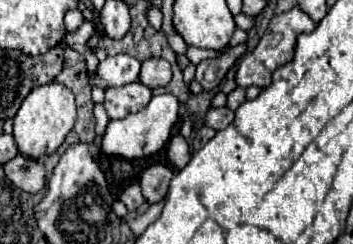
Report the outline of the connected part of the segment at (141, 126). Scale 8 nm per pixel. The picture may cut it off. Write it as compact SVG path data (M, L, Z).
M160 94L150 100L140 112L126 116L124 120L110 120L104 134L102 134L102 152L110 156L120 156L126 160L146 158L156 154L170 138L172 126L178 120L178 100L172 94Z

